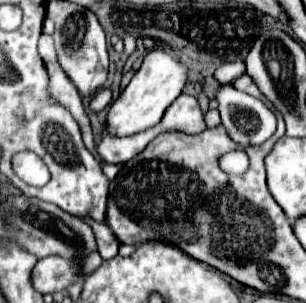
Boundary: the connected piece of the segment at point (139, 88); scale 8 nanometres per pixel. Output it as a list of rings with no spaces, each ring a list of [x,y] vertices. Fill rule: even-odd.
[[[159,49],[149,51],[147,57],[143,59],[139,71],[133,75],[133,79],[125,87],[125,91],[109,105],[109,113],[107,113],[109,133],[133,135],[133,133],[139,133],[139,131],[145,131],[145,129],[157,125],[161,121],[165,109],[181,95],[187,81],[189,81],[189,71],[181,59],[171,57],[169,53],[159,51]]]

